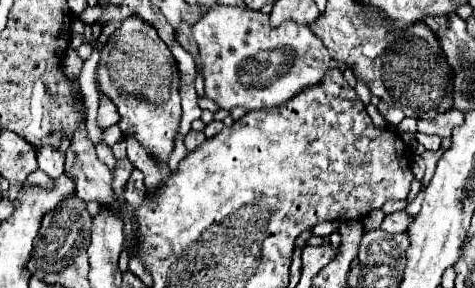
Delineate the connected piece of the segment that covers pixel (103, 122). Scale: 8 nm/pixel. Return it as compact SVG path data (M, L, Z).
M101 95L101 99L99 99L99 117L97 119L99 119L101 129L107 129L107 127L119 123L119 115L115 111L115 105L105 95Z

